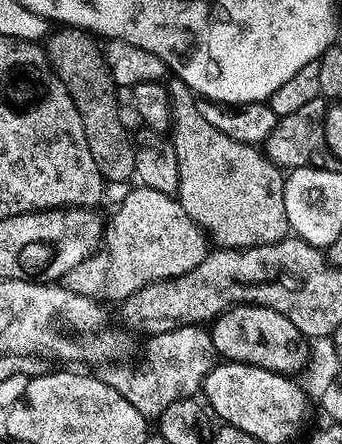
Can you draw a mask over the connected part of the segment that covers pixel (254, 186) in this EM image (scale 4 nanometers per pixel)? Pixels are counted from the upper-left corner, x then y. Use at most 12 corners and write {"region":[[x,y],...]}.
{"region":[[174,78],[176,199],[219,249],[286,239],[286,176]]}

